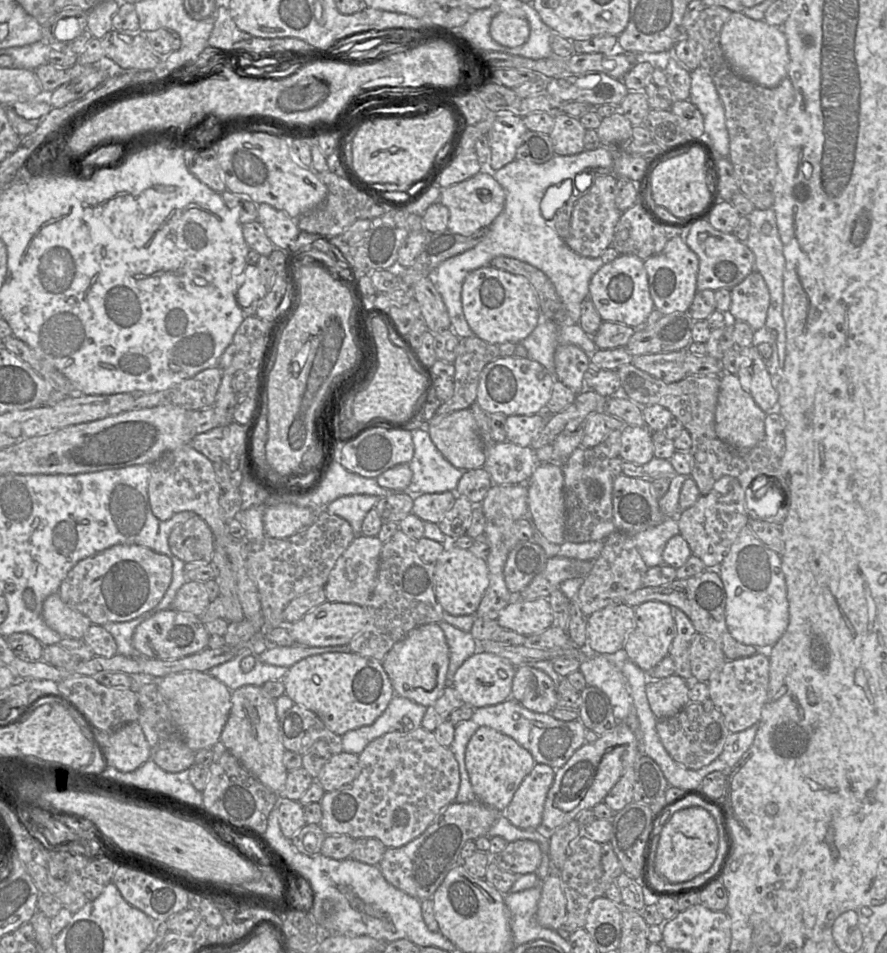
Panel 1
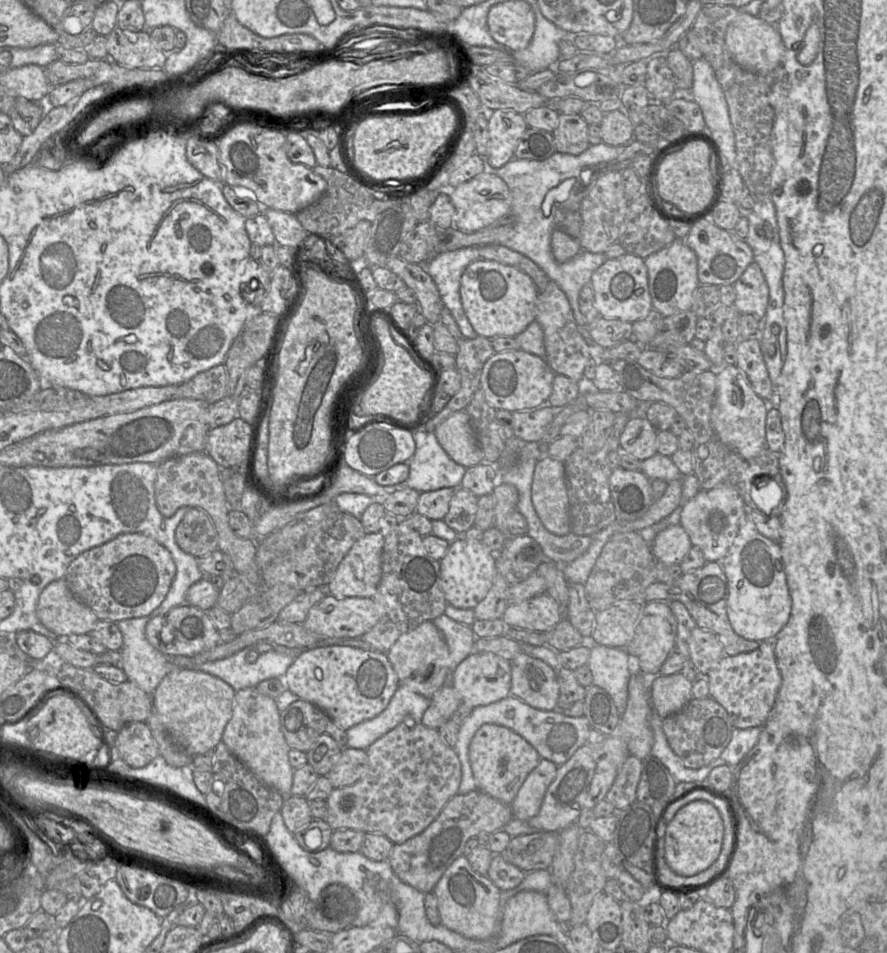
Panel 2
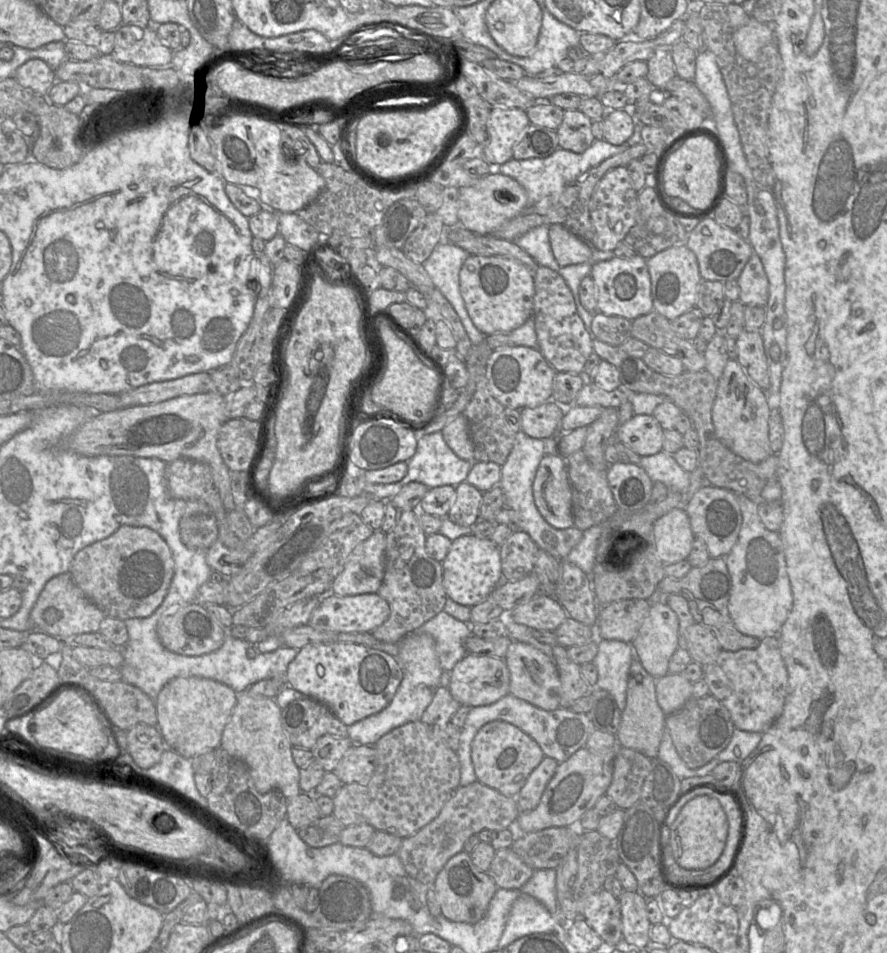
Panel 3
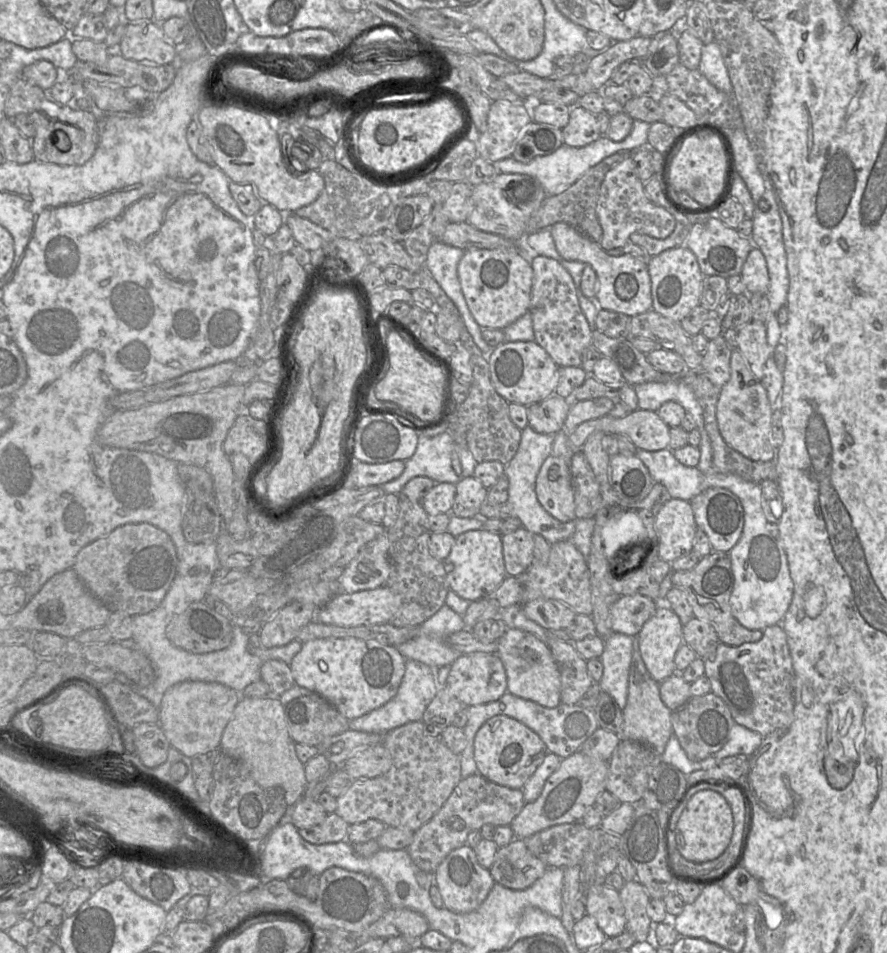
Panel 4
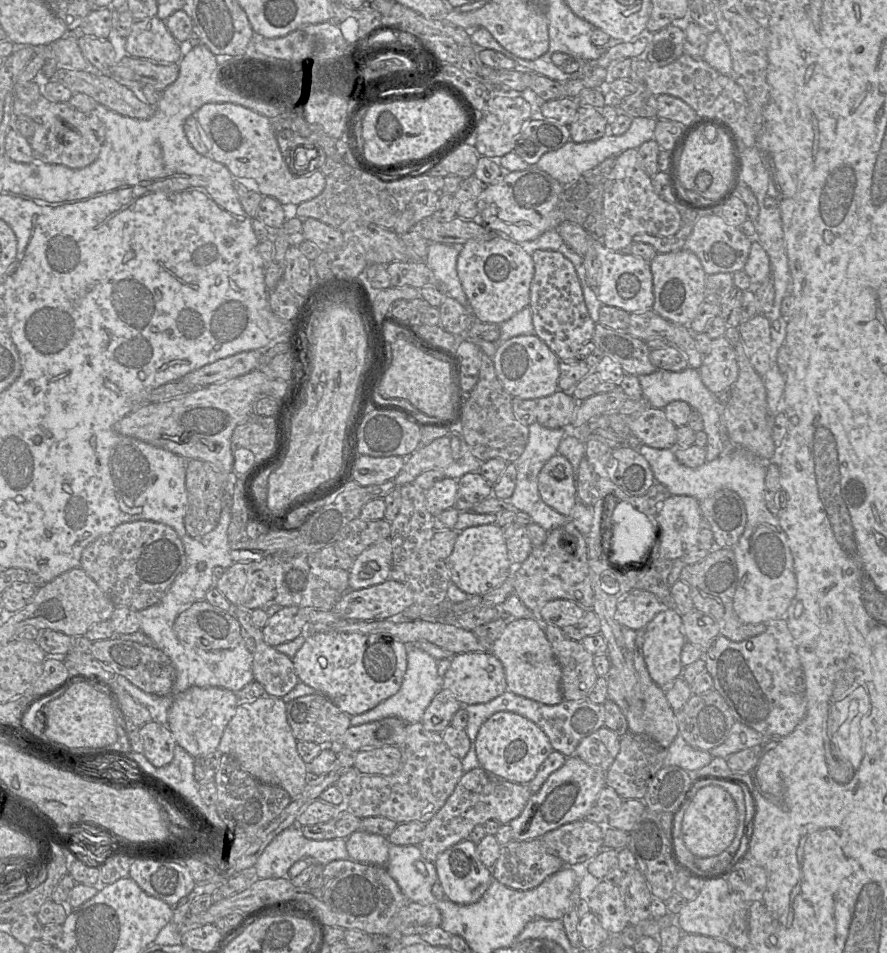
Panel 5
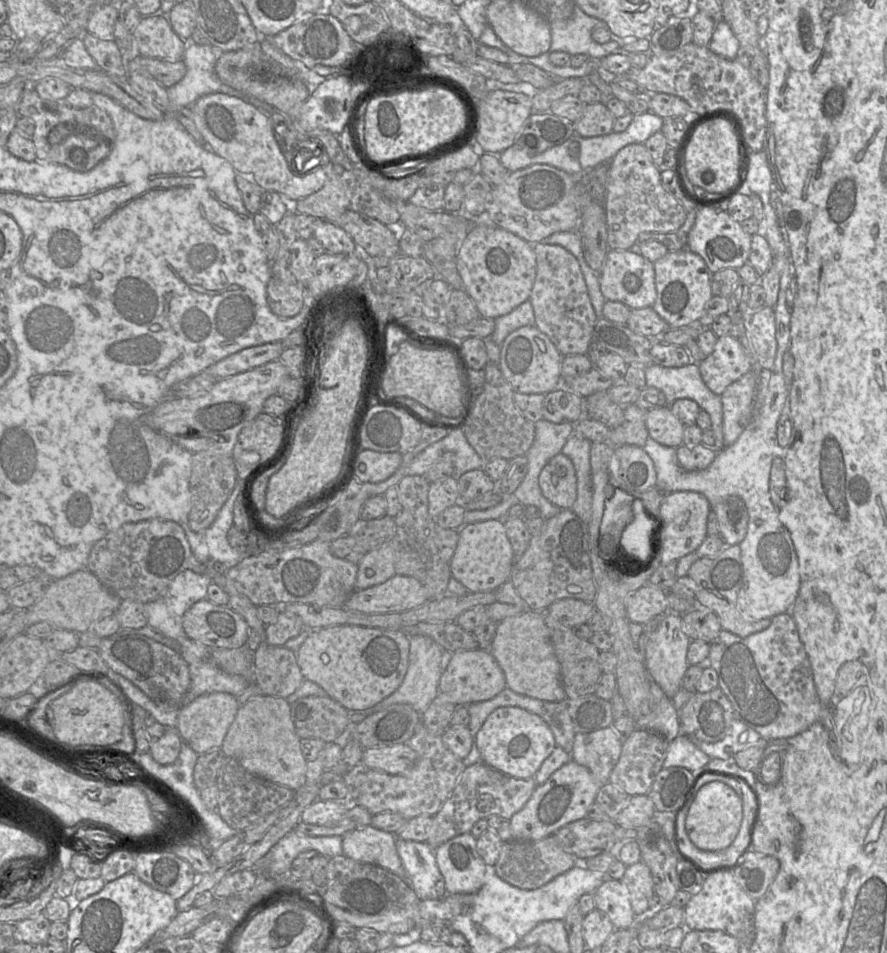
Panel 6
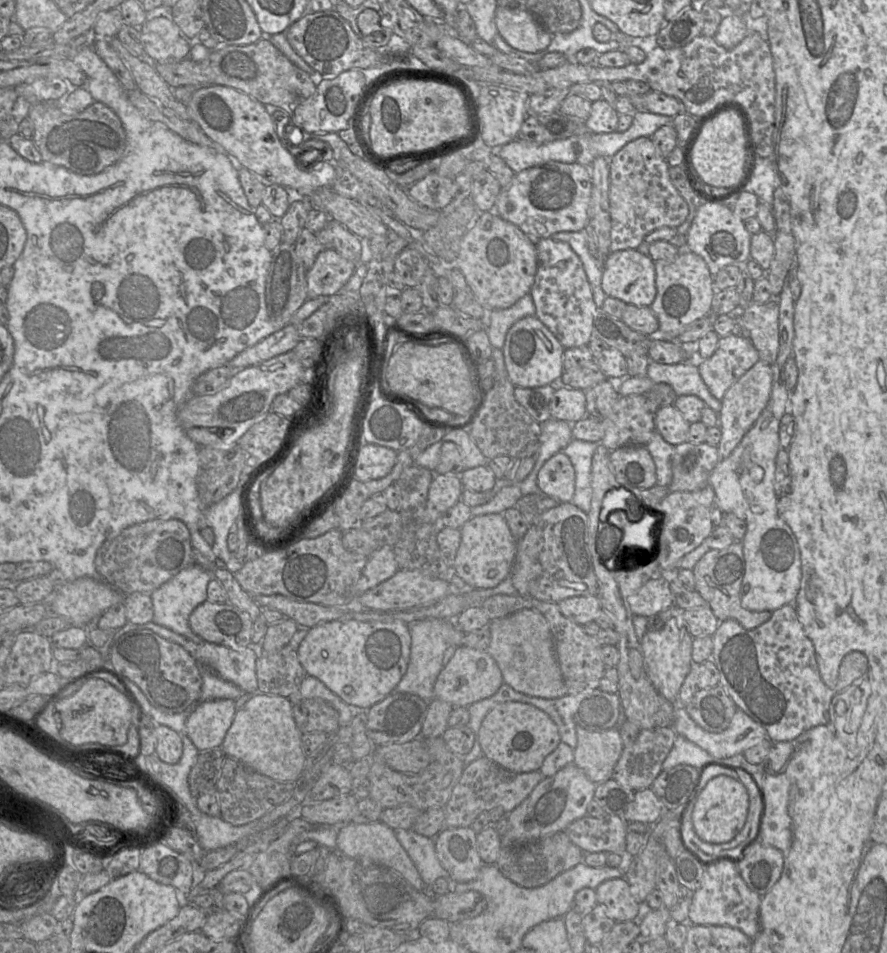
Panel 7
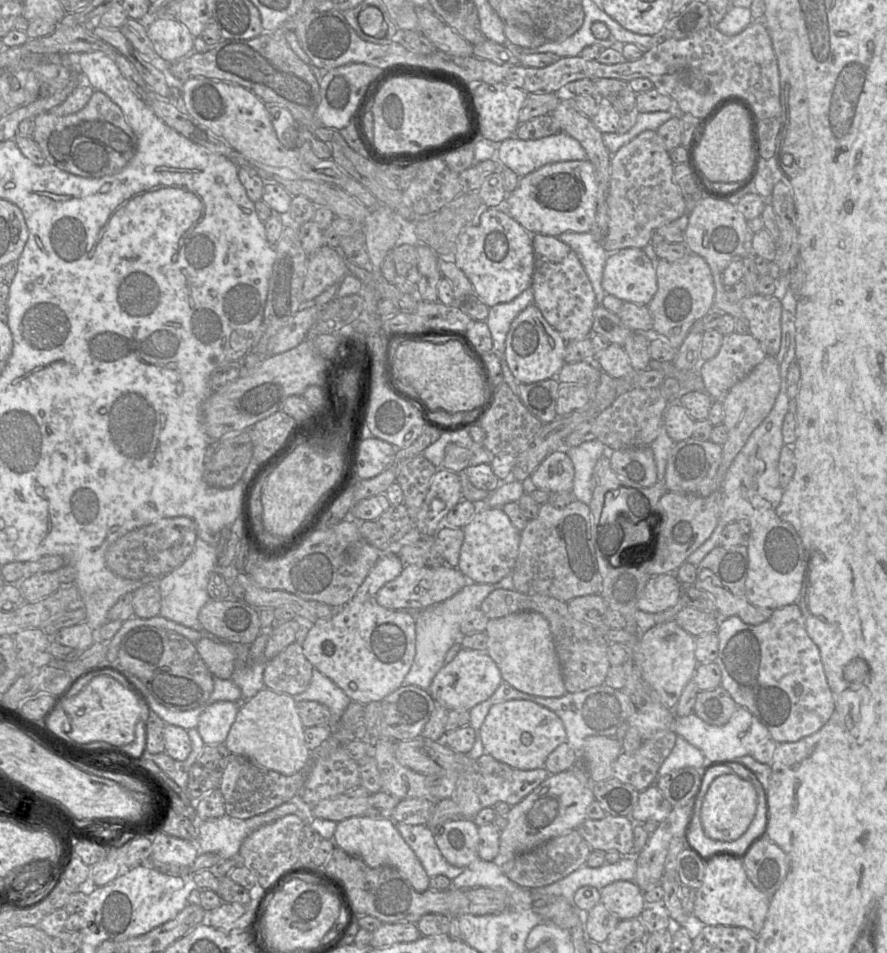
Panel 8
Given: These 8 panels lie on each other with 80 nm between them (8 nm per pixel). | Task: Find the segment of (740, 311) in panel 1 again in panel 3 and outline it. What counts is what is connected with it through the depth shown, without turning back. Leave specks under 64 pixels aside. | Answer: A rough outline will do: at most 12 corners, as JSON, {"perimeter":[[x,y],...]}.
{"perimeter":[[753,252],[740,276],[739,301],[765,306],[768,279]]}

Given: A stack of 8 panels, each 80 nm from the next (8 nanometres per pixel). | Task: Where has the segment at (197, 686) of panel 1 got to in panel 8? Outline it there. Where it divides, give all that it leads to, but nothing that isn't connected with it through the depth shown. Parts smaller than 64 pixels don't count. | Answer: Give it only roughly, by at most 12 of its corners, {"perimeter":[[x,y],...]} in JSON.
{"perimeter":[[218,701],[196,729],[205,745],[224,744],[239,707]]}

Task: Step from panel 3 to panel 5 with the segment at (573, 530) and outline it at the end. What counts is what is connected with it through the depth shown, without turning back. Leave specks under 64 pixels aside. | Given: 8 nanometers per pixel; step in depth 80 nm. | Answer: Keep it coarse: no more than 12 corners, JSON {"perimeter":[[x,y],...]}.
{"perimeter":[[537,422],[517,470],[508,500],[514,509],[550,531],[567,521],[546,505],[538,475],[557,454],[569,429],[550,429]]}

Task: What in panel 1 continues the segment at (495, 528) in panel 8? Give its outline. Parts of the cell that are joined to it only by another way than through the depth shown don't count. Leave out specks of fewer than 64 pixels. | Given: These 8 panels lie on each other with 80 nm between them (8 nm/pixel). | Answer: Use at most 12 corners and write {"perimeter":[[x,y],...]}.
{"perimeter":[[447,545],[434,564],[435,596],[450,615],[475,615],[486,561]]}

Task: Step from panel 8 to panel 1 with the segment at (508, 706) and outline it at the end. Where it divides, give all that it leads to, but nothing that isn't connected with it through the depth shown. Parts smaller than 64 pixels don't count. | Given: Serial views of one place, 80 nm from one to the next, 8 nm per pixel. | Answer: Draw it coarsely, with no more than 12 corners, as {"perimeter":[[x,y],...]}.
{"perimeter":[[479,727],[465,751],[478,801],[503,812],[536,764]]}

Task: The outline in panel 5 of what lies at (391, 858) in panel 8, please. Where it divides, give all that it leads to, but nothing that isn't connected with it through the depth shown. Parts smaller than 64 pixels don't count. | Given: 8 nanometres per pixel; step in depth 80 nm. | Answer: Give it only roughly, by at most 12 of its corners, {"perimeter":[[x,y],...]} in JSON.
{"perimeter":[[358,830],[345,840],[353,861],[381,867],[387,837]]}

